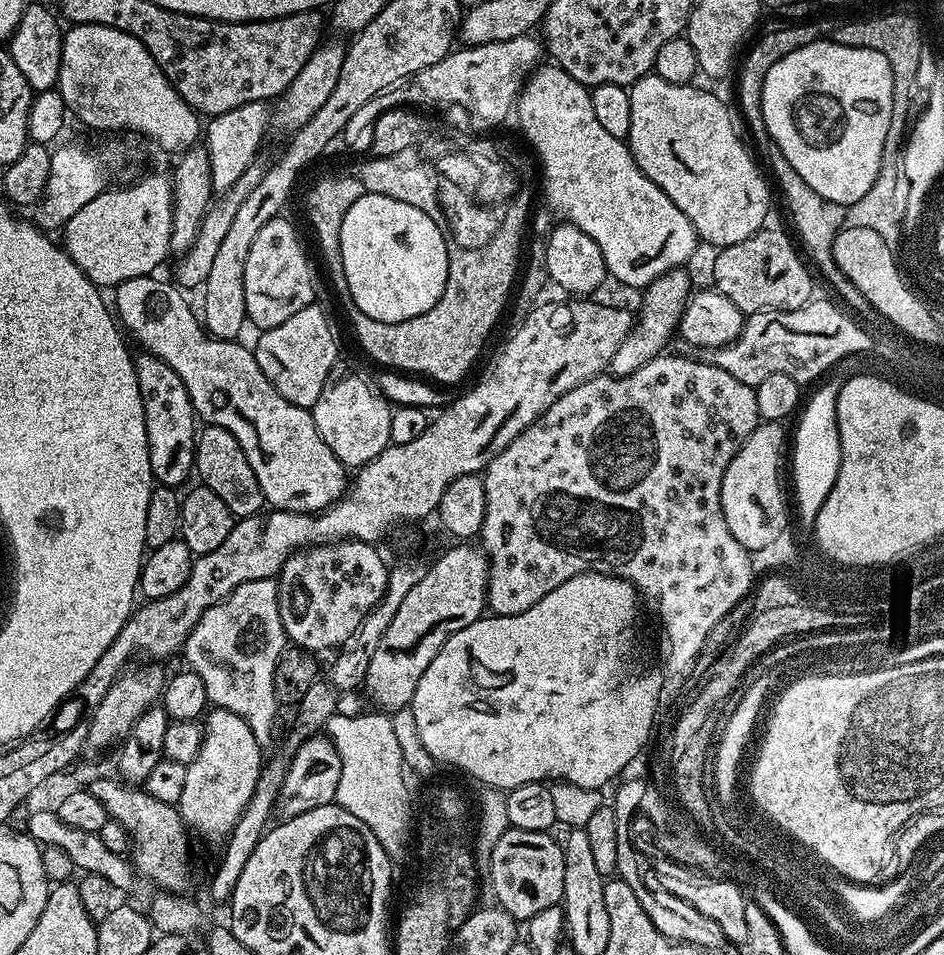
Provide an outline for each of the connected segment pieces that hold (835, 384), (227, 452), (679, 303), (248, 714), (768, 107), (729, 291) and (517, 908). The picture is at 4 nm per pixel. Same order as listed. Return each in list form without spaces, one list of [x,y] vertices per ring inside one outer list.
[[[860,353],[858,355],[847,355],[840,358],[829,376],[818,386],[820,387],[810,398],[805,401],[801,412],[800,420],[796,430],[794,440],[794,450],[792,452],[792,470],[790,477],[798,482],[812,482],[820,486],[804,486],[797,488],[802,494],[797,494],[794,498],[795,507],[798,506],[798,516],[800,518],[801,533],[811,533],[815,529],[815,522],[818,510],[821,509],[822,502],[826,500],[834,482],[837,480],[838,466],[840,465],[840,439],[837,430],[837,396],[841,387],[851,376],[861,375],[870,360],[870,356]]]
[[[213,424],[199,429],[195,446],[194,472],[200,475],[199,483],[203,487],[214,490],[226,506],[230,506],[233,516],[243,518],[255,516],[265,507],[262,486],[258,486],[258,478],[254,478],[254,470],[250,470],[250,462],[238,446],[238,438],[230,434],[230,430],[222,430]]]
[[[683,267],[671,268],[666,274],[662,274],[647,288],[643,289],[644,305],[638,308],[638,323],[632,329],[632,335],[627,336],[618,346],[610,365],[610,372],[613,376],[625,376],[634,374],[646,362],[650,362],[655,356],[661,355],[668,344],[668,339],[677,335],[680,327],[680,319],[684,308],[688,305],[688,298],[694,291],[694,285],[690,277],[684,273]]]
[[[275,579],[238,586],[225,600],[210,606],[202,618],[198,618],[182,649],[182,656],[188,659],[187,667],[198,674],[202,686],[206,686],[209,705],[238,714],[261,742],[267,741],[276,720],[276,663],[286,647],[279,597]]]
[[[816,38],[808,45],[779,58],[778,62],[774,62],[774,66],[770,67],[762,85],[761,114],[764,119],[764,132],[767,139],[773,140],[778,146],[778,150],[782,150],[782,158],[786,158],[786,162],[790,162],[790,166],[794,166],[794,170],[798,170],[802,182],[806,182],[806,186],[810,186],[810,190],[822,194],[822,198],[826,198],[835,204],[849,206],[858,203],[863,195],[874,186],[874,180],[878,176],[879,166],[882,162],[882,148],[885,145],[886,133],[891,124],[890,114],[894,113],[895,104],[894,76],[885,54],[874,49],[836,44],[832,38],[826,38],[826,40]]]
[[[765,226],[746,238],[746,242],[734,242],[734,246],[719,249],[712,260],[715,291],[730,298],[730,302],[746,314],[798,310],[807,304],[814,296],[813,273],[802,259],[793,237],[789,233],[788,236],[776,228]]]
[[[509,827],[492,847],[490,872],[495,903],[505,908],[517,922],[526,922],[534,918],[534,914],[550,910],[550,906],[560,904],[564,899],[564,850],[559,839],[548,835],[552,834],[544,830],[535,832]]]

